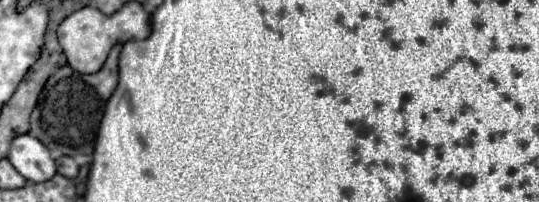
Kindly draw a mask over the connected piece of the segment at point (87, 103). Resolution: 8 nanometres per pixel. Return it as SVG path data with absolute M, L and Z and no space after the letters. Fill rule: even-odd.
M120 44L112 48L106 64L96 74L80 74L70 66L62 66L56 70L56 74L48 78L42 98L42 142L50 150L58 150L68 156L92 154L104 106L118 84L120 48L122 48Z

